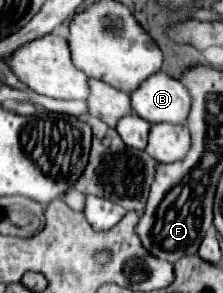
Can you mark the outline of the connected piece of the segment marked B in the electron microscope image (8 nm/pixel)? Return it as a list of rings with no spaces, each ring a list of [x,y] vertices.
[[[158,71],[144,85],[130,93],[132,109],[148,123],[186,123],[190,111],[190,95],[186,87]]]

